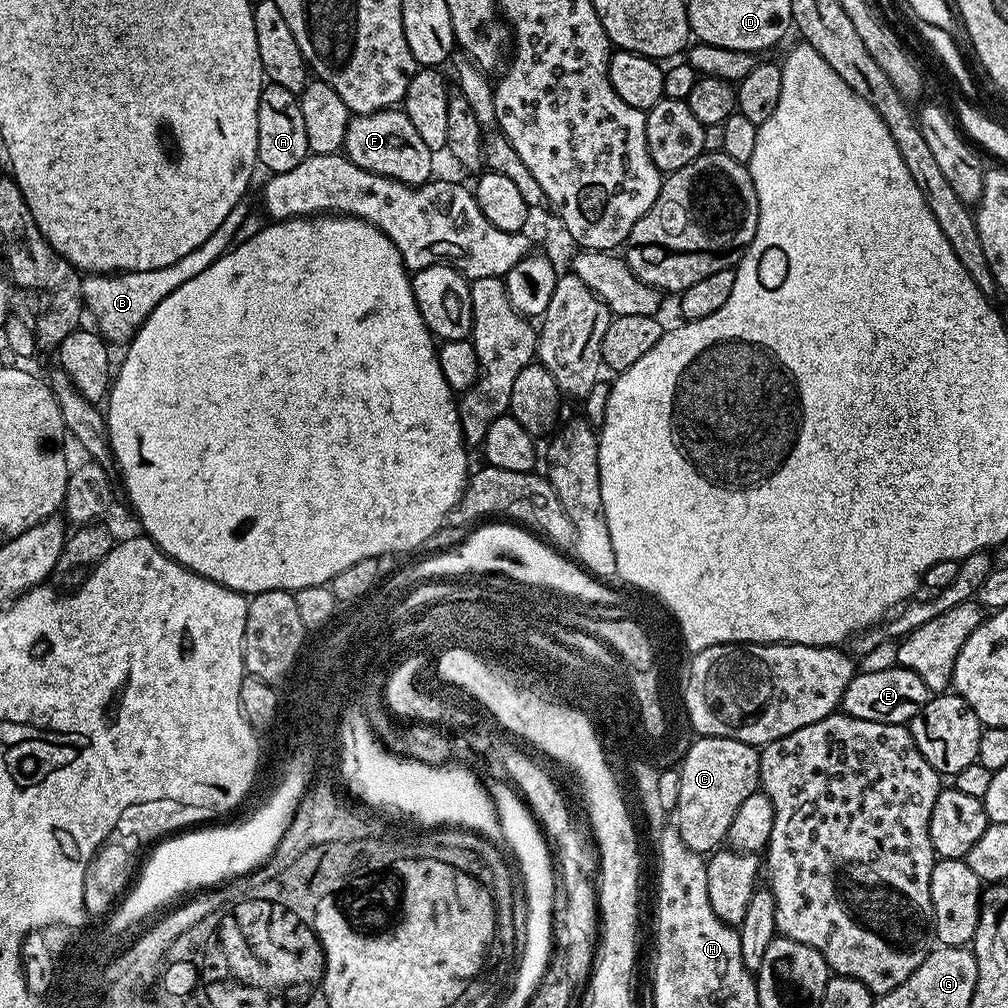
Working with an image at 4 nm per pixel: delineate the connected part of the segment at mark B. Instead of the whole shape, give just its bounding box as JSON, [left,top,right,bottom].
[80,202,247,346]

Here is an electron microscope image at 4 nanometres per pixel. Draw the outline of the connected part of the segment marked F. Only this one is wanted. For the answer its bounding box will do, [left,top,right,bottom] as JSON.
[342,110,433,186]

